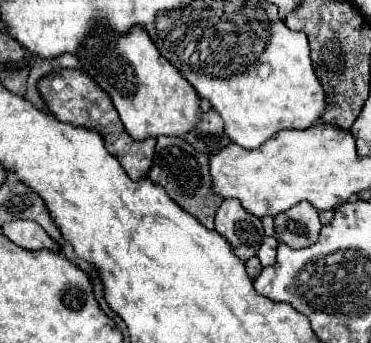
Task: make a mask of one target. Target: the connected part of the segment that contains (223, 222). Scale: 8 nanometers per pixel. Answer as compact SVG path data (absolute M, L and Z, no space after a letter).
M223 200L215 214L215 230L229 240L233 246L235 256L241 260L249 260L251 256L257 254L259 244L265 238L261 220L239 204L239 200Z

